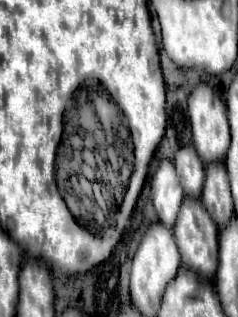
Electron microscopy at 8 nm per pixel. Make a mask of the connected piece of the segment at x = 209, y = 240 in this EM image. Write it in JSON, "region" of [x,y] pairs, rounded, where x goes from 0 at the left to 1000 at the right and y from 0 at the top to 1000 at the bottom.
{"region":[[[773,621],[731,710],[731,748],[765,804],[765,836],[832,855],[866,880],[891,880],[916,836],[916,716],[832,621]]]}

